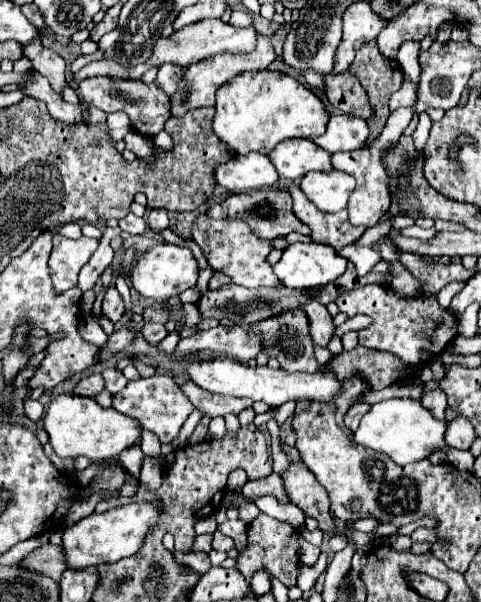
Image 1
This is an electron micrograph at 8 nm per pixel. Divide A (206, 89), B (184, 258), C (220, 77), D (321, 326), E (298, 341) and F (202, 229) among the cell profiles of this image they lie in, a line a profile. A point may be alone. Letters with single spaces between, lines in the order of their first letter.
A C
B
D
E
F

